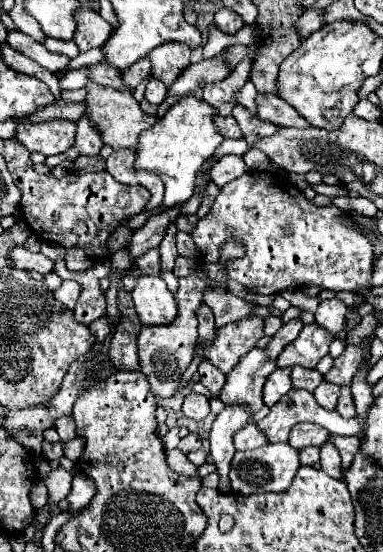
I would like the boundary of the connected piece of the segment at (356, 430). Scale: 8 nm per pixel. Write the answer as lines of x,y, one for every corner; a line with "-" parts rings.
289,390
275,406
271,406
267,418
263,418
257,428
267,436
269,442
287,442
289,438
289,430
299,424
299,422
315,422
323,428
327,428
331,434
339,434
339,436
361,436
363,434
363,420
357,420
357,418
351,418
351,420
345,420
339,416
337,410
329,412
329,410
323,410
319,408
317,400
313,398
311,392
307,390

